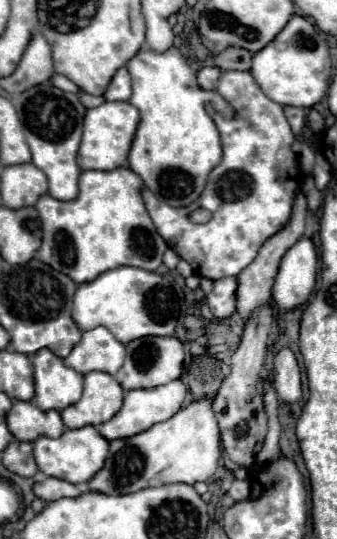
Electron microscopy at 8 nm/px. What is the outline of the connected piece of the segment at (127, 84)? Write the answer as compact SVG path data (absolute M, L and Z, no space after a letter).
M120 68L110 80L104 92L104 100L128 100L130 94L132 94L132 78L126 68Z

